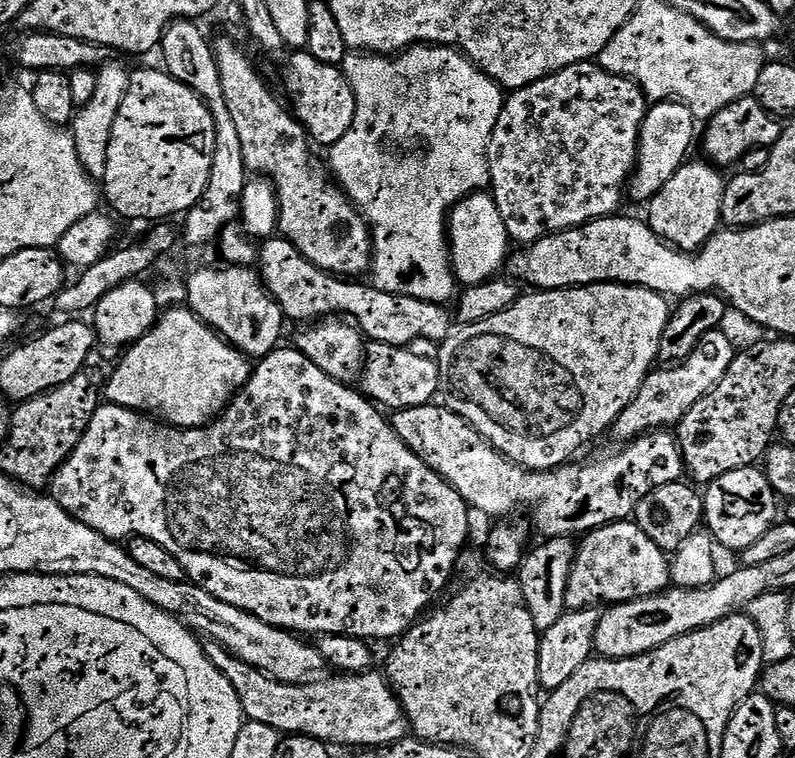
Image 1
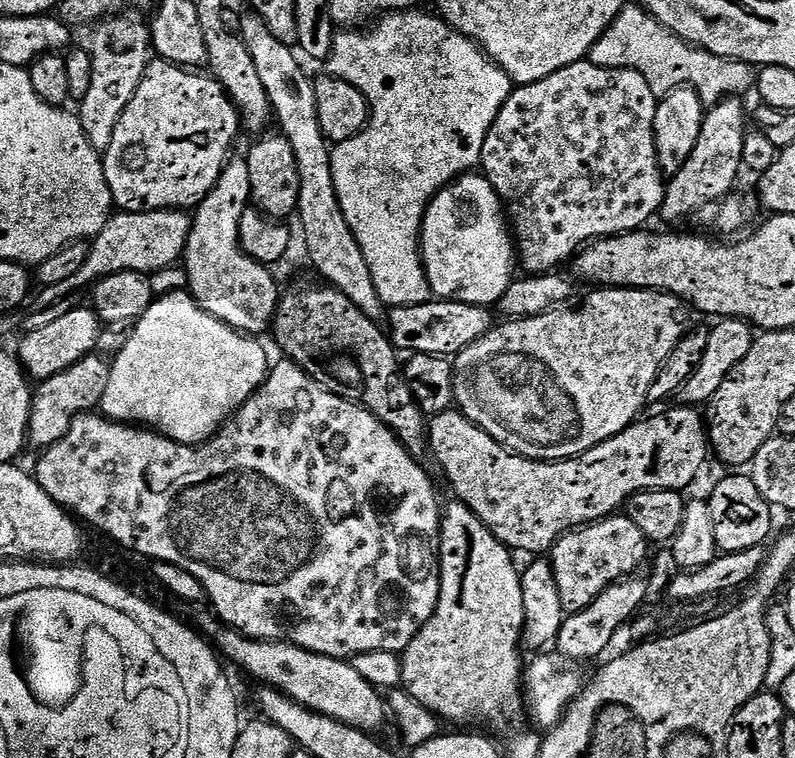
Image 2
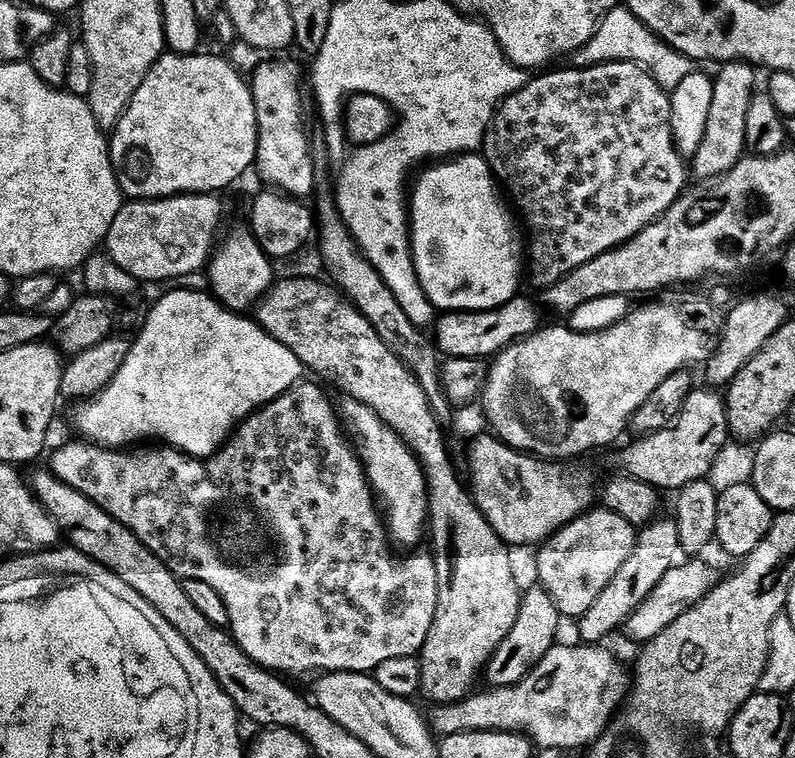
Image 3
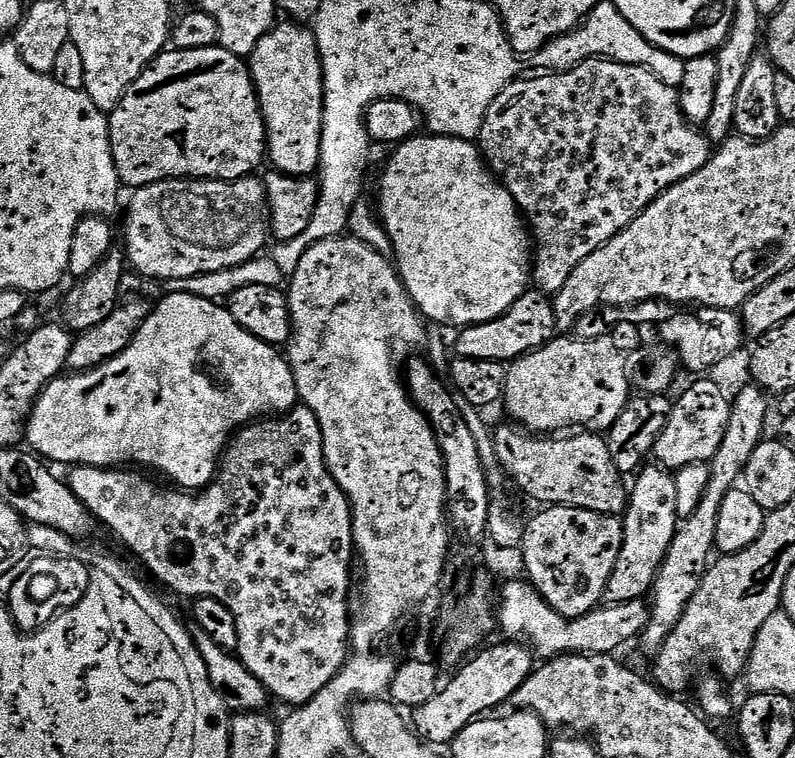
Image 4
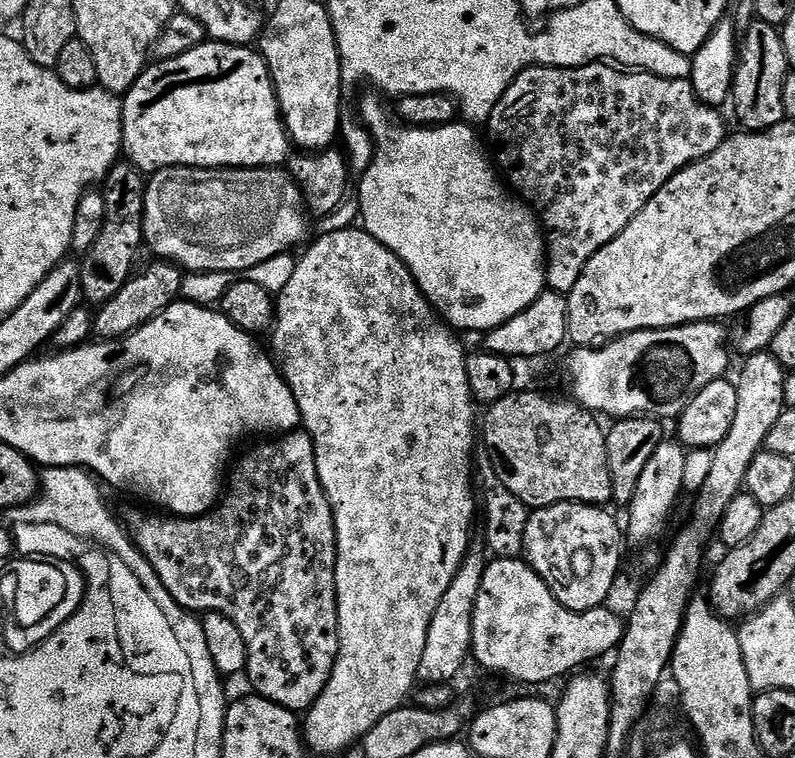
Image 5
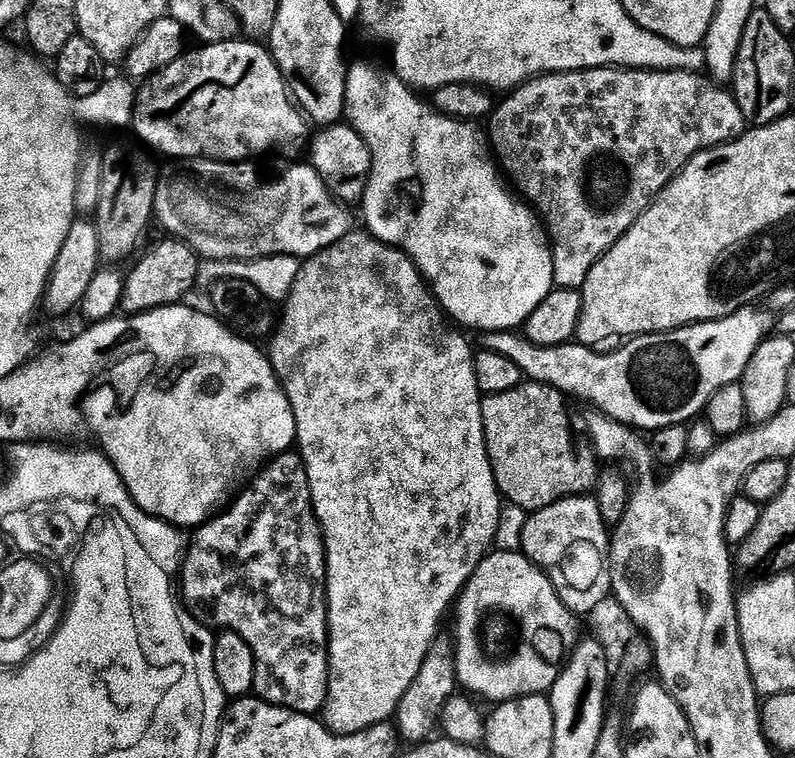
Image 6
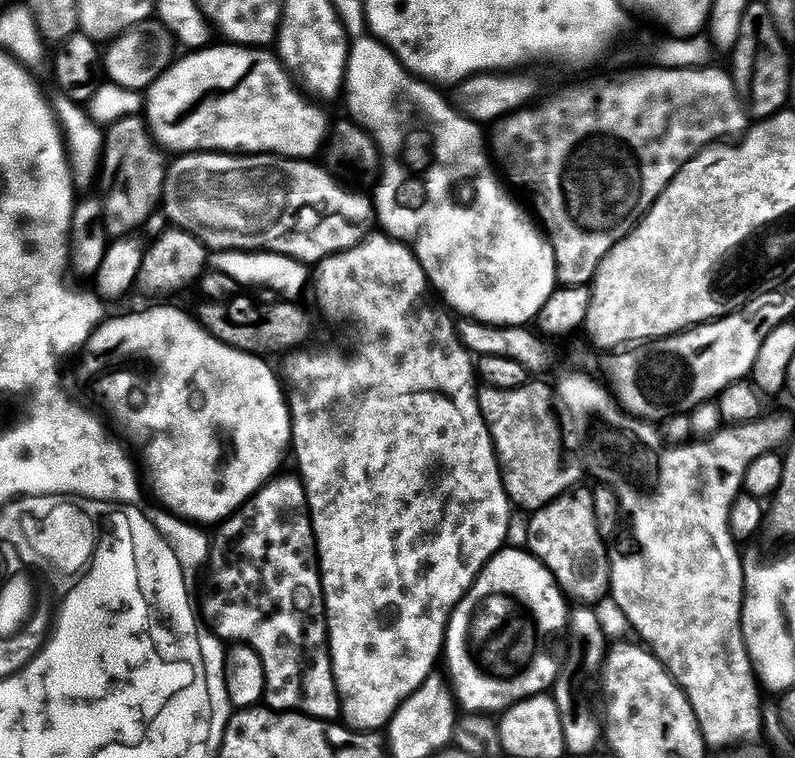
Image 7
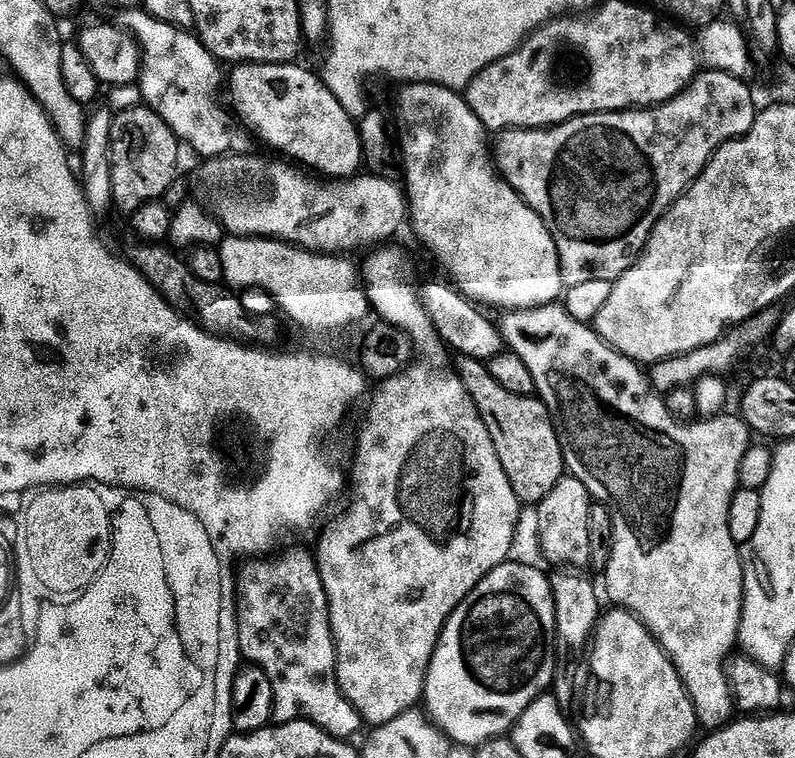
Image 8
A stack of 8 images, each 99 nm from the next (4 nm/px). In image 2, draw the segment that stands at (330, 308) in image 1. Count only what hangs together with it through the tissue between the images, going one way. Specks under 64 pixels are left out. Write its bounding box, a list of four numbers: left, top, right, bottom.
[388,299,494,356]

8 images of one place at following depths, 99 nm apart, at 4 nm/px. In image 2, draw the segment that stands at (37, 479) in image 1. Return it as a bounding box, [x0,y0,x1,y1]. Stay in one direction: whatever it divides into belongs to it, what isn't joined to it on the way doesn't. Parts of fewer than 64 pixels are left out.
[28,354,111,450]

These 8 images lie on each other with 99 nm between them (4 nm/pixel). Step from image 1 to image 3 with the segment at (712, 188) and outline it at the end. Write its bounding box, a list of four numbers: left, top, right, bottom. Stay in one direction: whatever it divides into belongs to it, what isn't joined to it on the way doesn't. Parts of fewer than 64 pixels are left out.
[690,62,757,182]

